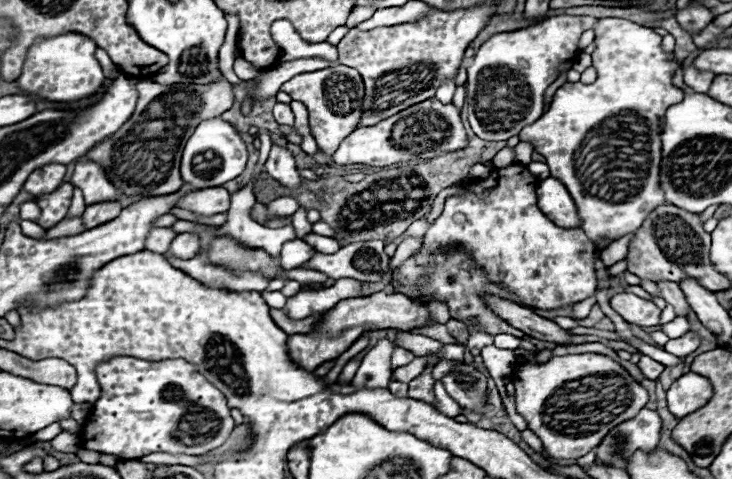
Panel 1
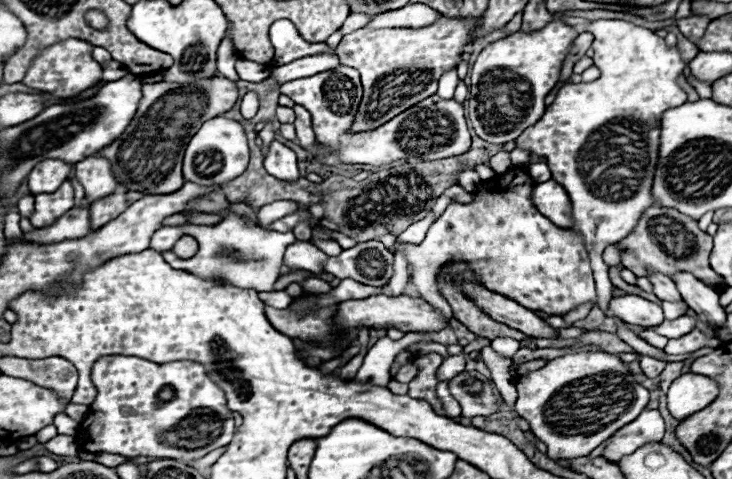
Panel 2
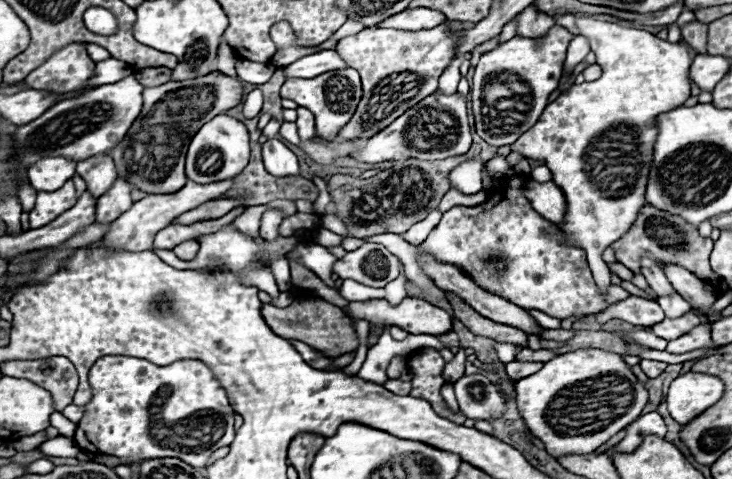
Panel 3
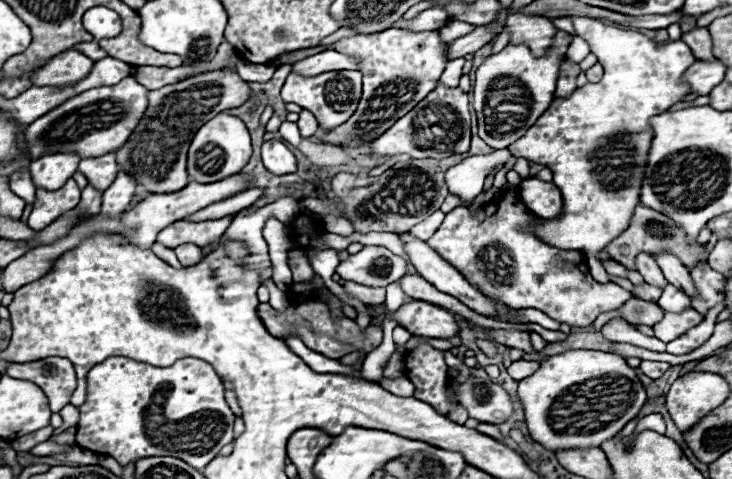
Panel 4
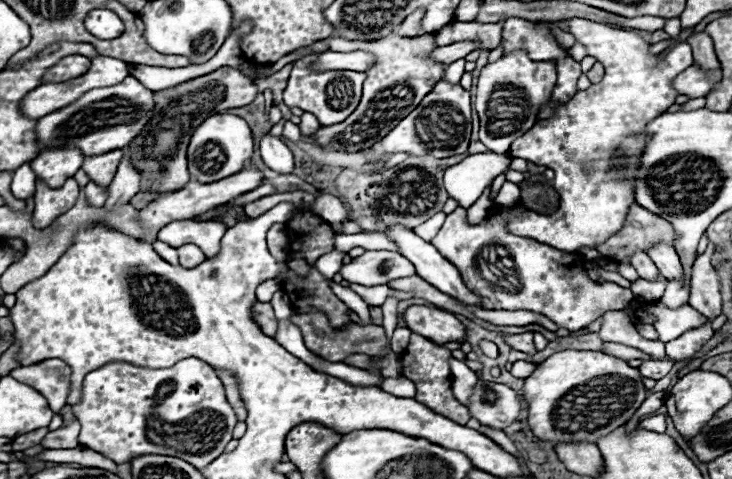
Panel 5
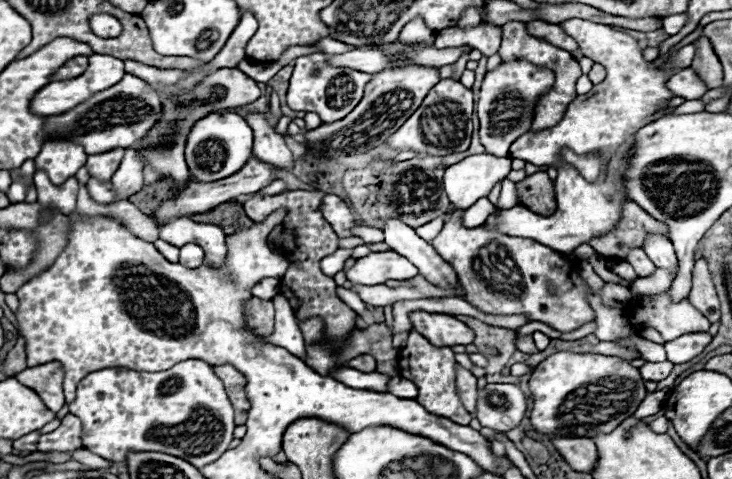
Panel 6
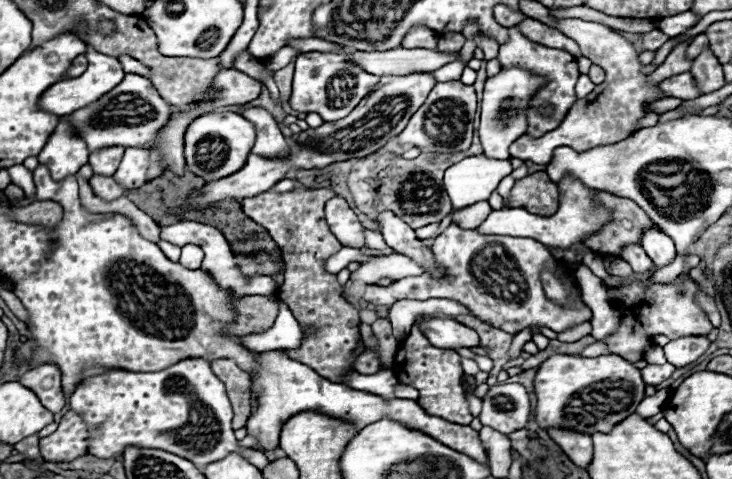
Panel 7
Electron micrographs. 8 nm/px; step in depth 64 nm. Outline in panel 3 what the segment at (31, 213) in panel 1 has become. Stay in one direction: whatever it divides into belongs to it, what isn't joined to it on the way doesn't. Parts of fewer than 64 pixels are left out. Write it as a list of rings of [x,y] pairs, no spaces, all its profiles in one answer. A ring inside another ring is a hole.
[[[22,184],[18,188],[18,200],[20,200],[24,212],[30,212],[34,208],[34,198],[36,198],[36,192],[28,184]]]

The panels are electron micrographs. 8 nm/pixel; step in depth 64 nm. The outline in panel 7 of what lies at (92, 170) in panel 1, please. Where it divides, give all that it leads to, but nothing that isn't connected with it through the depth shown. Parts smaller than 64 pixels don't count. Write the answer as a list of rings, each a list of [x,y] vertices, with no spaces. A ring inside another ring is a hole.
[[[112,146],[112,148],[102,148],[90,154],[88,164],[92,166],[94,174],[100,176],[112,176],[120,164],[120,156],[124,154],[122,146]]]

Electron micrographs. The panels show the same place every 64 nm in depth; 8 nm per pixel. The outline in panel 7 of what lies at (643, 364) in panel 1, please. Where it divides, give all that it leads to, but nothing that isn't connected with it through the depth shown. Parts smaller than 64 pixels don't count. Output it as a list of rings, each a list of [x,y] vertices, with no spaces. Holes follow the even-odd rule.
[[[648,364],[646,368],[642,368],[640,372],[642,372],[642,378],[644,378],[644,382],[646,384],[652,384],[652,386],[656,386],[656,384],[660,384],[660,382],[664,382],[666,378],[670,378],[670,374],[674,372],[676,368],[672,366],[672,364],[660,364],[660,366],[656,366],[656,364]]]

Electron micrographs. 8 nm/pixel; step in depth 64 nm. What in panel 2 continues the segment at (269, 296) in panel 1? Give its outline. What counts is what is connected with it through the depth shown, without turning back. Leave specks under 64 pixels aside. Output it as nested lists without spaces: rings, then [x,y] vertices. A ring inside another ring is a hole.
[[[284,290],[273,292],[259,292],[259,298],[262,298],[263,302],[266,302],[268,306],[272,306],[277,309],[285,309],[292,302],[293,298],[290,297]]]

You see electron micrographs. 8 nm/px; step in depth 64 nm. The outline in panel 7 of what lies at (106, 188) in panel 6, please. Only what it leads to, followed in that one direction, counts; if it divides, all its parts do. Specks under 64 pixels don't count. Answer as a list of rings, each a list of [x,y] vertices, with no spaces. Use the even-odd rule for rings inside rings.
[[[94,174],[90,178],[90,186],[92,186],[94,194],[102,200],[116,200],[116,198],[124,196],[124,188],[118,186],[112,176],[96,176]]]

